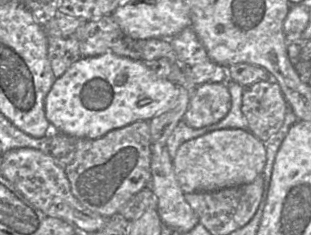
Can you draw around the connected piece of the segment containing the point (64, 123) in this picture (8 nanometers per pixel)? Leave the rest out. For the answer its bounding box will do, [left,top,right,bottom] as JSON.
[44,53,179,139]

